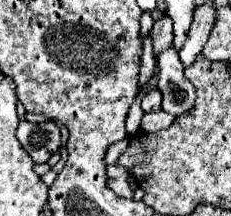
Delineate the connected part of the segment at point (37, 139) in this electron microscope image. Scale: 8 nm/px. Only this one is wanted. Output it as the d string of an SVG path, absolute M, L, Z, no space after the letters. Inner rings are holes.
M23 119L17 127L17 139L35 163L47 163L61 147L61 129L53 121L29 123Z

